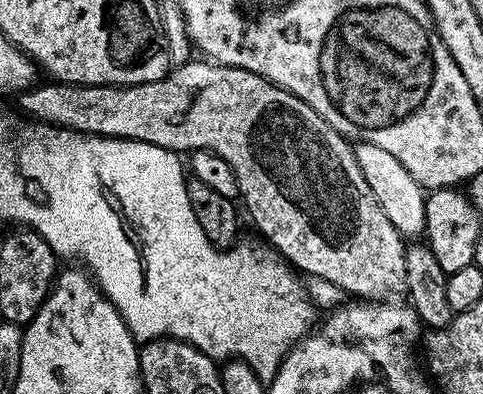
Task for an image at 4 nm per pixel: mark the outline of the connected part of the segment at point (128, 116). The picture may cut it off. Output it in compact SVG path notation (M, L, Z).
M211 60L199 61L184 62L169 69L162 80L137 86L70 86L52 80L47 83L49 86L37 84L24 91L18 102L32 117L29 119L40 124L76 130L80 134L99 134L101 138L152 142L177 152L201 149L222 156L234 168L240 198L253 224L260 229L259 237L289 266L304 276L322 276L356 300L392 300L403 295L405 239L386 220L382 204L374 200L374 192L370 192L370 184L366 184L366 176L358 168L349 139L330 128L310 104L270 80L242 68L217 66Z

